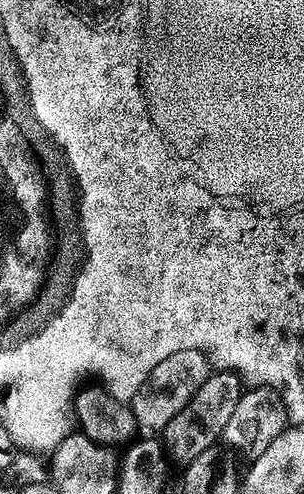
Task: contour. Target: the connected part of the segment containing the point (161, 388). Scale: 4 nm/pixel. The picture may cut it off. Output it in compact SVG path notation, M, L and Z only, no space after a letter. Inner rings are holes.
M180 349L159 358L151 373L141 378L141 386L128 393L128 406L135 417L137 434L141 438L153 438L159 434L166 423L182 411L211 372L211 361L203 350Z

